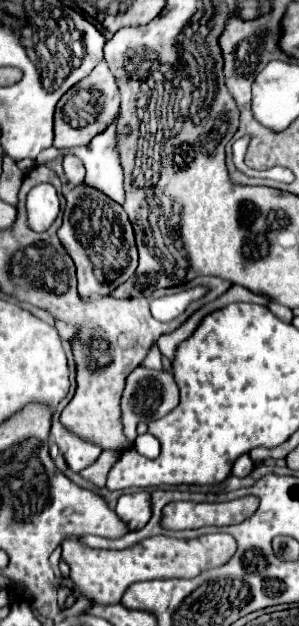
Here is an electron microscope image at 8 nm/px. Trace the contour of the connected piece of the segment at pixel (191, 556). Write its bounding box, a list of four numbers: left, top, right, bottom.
[62,534,236,608]

